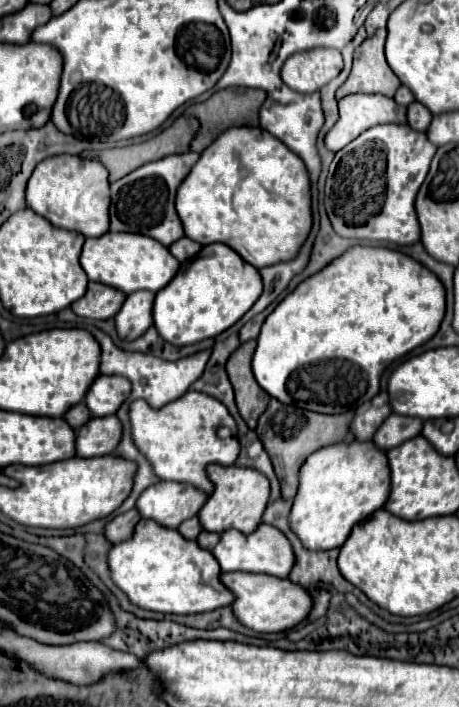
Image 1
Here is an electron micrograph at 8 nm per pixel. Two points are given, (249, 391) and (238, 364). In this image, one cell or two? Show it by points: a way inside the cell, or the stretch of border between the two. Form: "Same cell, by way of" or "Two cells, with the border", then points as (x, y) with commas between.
Same cell, by way of (241, 379)

